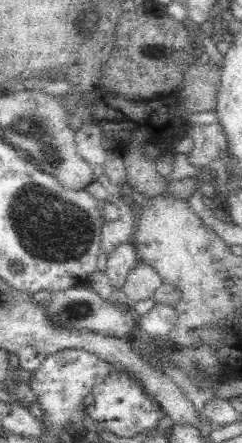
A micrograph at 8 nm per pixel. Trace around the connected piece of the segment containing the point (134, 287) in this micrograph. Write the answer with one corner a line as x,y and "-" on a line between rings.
139,262
127,277
124,293
133,304
151,298
155,290
163,284
155,269
149,264

